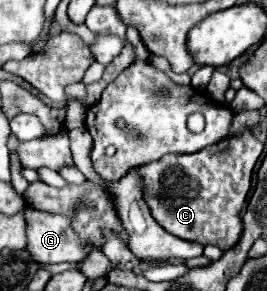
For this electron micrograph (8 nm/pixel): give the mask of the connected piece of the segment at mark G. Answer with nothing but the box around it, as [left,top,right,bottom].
[24,206,88,264]

